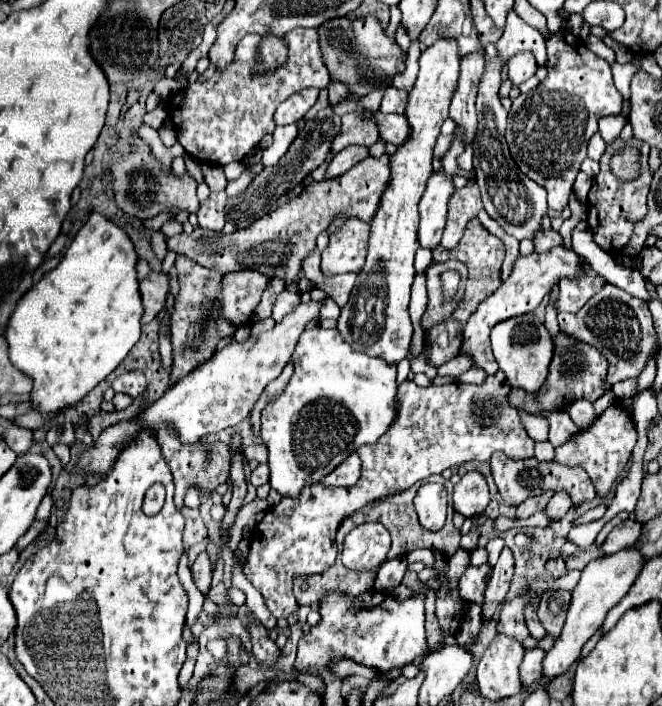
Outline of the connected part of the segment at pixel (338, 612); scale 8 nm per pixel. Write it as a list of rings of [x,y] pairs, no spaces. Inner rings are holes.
[[[378,591],[360,597],[330,593],[320,603],[320,613],[322,621],[312,627],[298,643],[294,669],[312,671],[312,675],[320,675],[326,685],[330,683],[330,673],[324,667],[340,657],[352,659],[354,663],[366,667],[390,671],[394,667],[410,665],[418,655],[426,653],[424,595],[396,601],[396,597]]]

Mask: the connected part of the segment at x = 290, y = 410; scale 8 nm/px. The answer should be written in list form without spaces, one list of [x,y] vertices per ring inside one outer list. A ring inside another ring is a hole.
[[[320,325],[306,329],[300,335],[292,361],[294,375],[286,385],[286,391],[262,411],[262,439],[270,453],[270,485],[282,497],[296,497],[304,485],[314,485],[326,477],[354,449],[376,443],[396,417],[396,365],[388,365],[380,357],[352,351],[338,329],[324,329]]]

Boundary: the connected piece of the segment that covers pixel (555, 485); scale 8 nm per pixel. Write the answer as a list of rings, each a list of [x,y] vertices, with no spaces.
[[[494,453],[490,459],[490,465],[492,465],[492,475],[498,485],[498,491],[506,505],[520,505],[529,497],[546,493],[546,491],[552,491],[552,493],[564,491],[570,495],[574,505],[582,505],[596,497],[596,489],[592,489],[592,481],[590,481],[588,473],[584,473],[584,469],[580,469],[580,467],[568,467],[568,465],[560,465],[556,461],[540,463],[534,457],[514,461],[510,457],[504,457],[504,453]]]

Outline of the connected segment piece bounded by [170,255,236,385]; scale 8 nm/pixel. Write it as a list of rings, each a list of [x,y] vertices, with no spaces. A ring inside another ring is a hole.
[[[180,255],[176,257],[176,271],[178,271],[180,293],[176,297],[174,313],[172,313],[172,345],[174,345],[174,365],[172,365],[172,377],[170,377],[172,385],[178,379],[186,377],[192,369],[196,369],[198,363],[208,361],[208,357],[212,357],[214,353],[216,343],[226,335],[234,335],[236,331],[232,323],[220,317],[214,305],[214,299],[220,293],[222,275],[214,275],[210,269],[204,269],[196,261]],[[182,345],[192,347],[192,351],[182,351]]]

